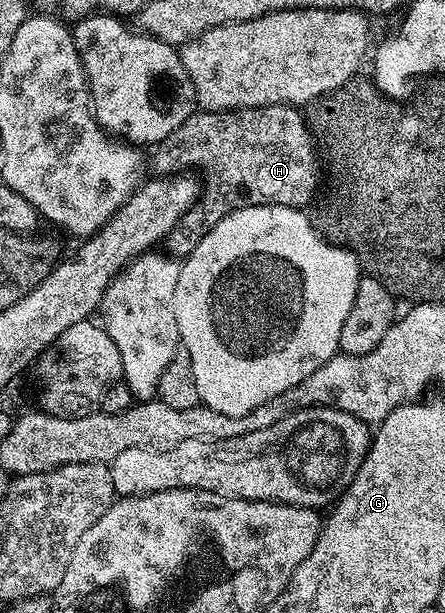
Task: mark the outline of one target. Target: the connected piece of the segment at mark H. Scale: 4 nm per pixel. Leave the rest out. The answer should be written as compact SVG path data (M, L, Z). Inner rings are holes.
M290 103L238 107L236 111L196 110L161 140L154 151L156 176L177 175L188 169L207 174L207 180L204 178L201 183L199 199L167 235L165 251L172 257L191 255L201 245L201 237L237 209L268 205L306 208L306 203L316 198L321 183L317 148L307 129L304 112Z

